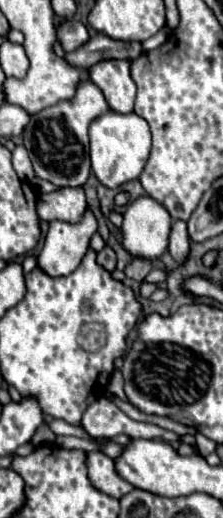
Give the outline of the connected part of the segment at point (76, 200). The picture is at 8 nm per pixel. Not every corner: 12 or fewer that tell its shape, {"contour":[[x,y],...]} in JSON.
{"contour":[[81,186],[41,194],[41,220],[77,222],[85,210]]}

